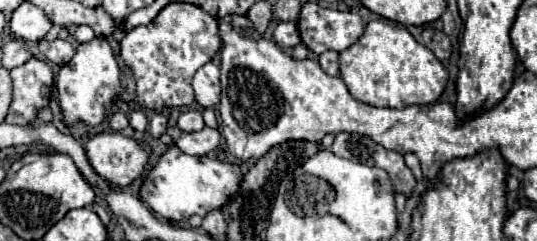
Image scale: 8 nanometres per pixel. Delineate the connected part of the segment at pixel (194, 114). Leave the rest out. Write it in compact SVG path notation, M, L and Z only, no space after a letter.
M185 111L179 119L177 119L177 127L183 131L183 133L191 133L191 131L201 131L205 127L203 123L203 117L199 111Z

